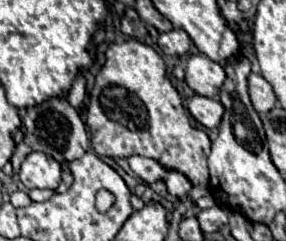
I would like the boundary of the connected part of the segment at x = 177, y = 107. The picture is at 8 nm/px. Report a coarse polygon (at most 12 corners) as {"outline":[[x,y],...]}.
{"outline":[[107,47],[87,127],[101,157],[153,157],[209,181],[161,55]]}

